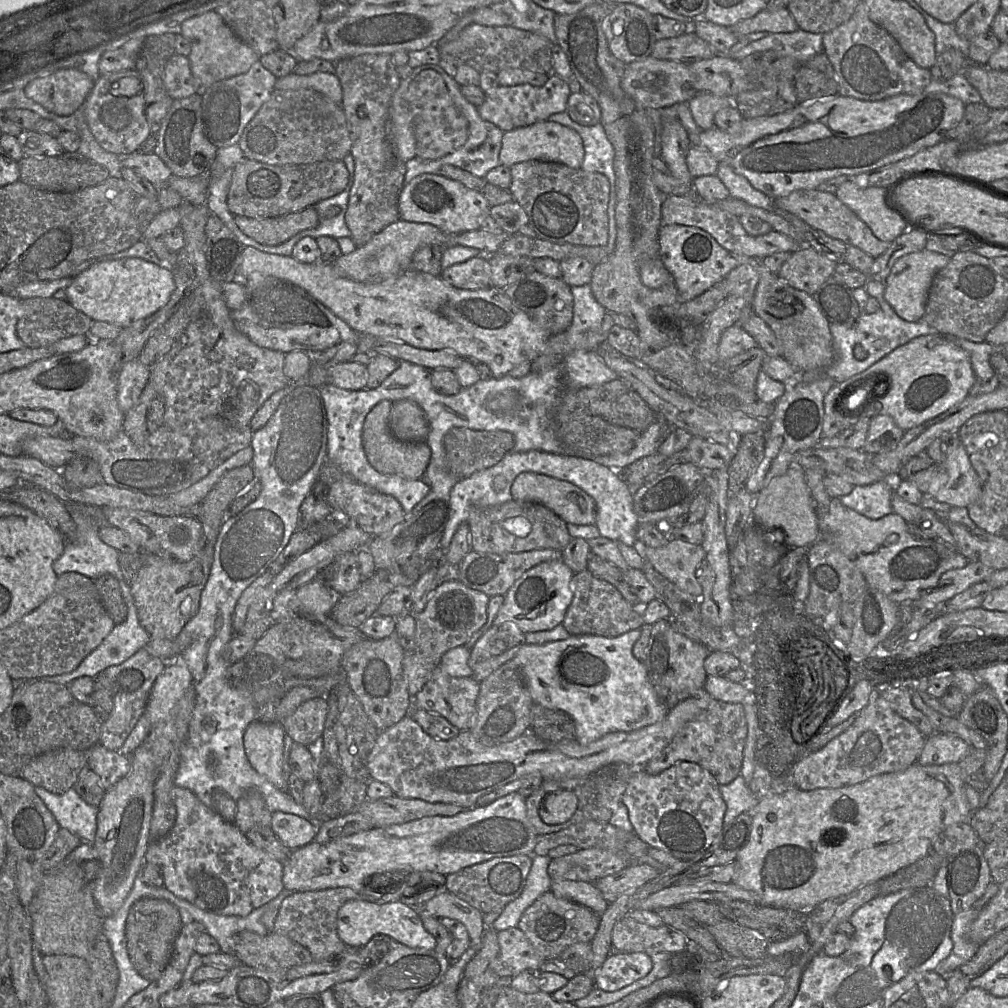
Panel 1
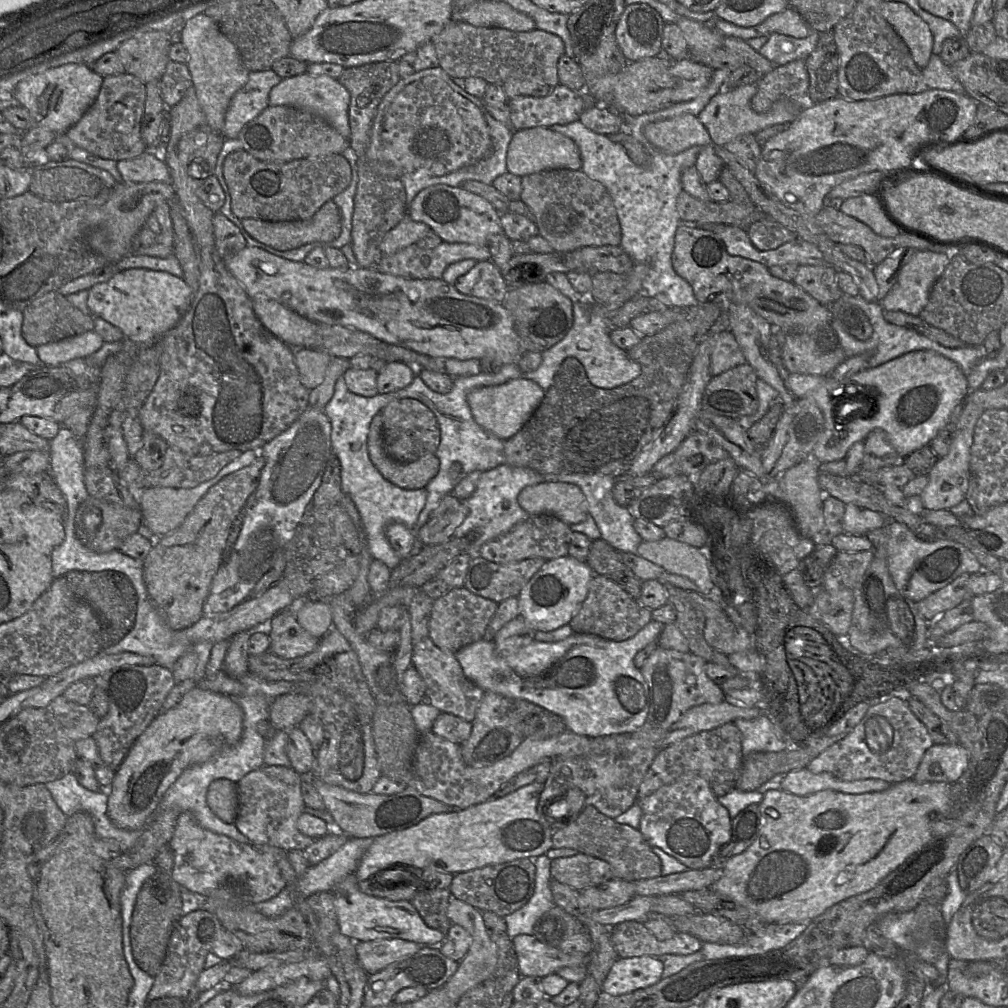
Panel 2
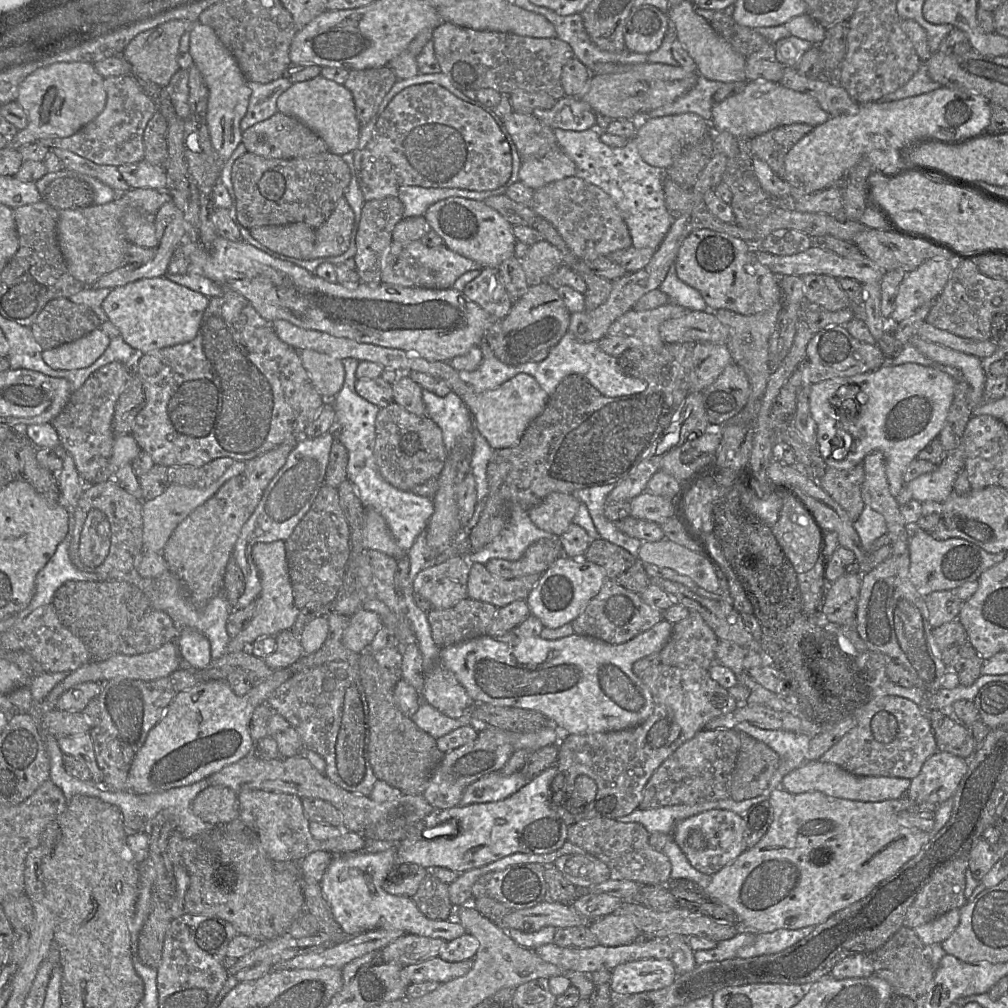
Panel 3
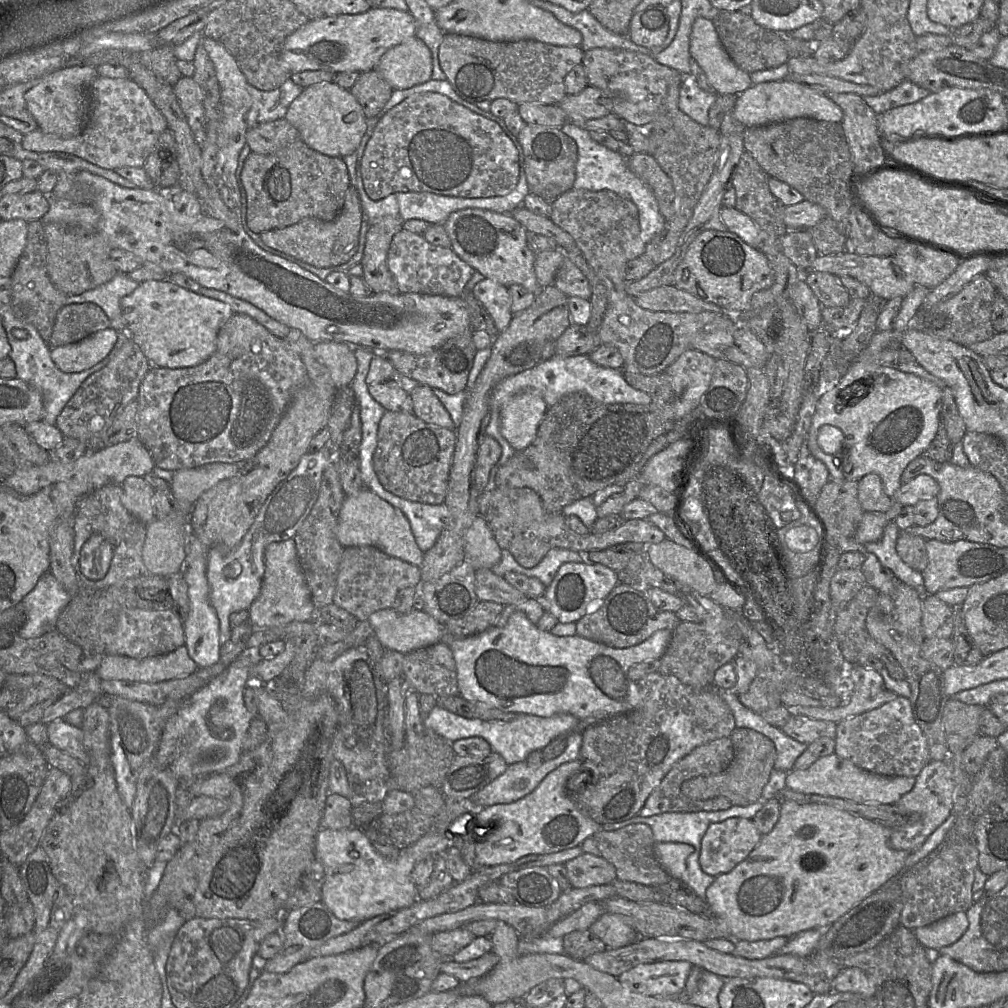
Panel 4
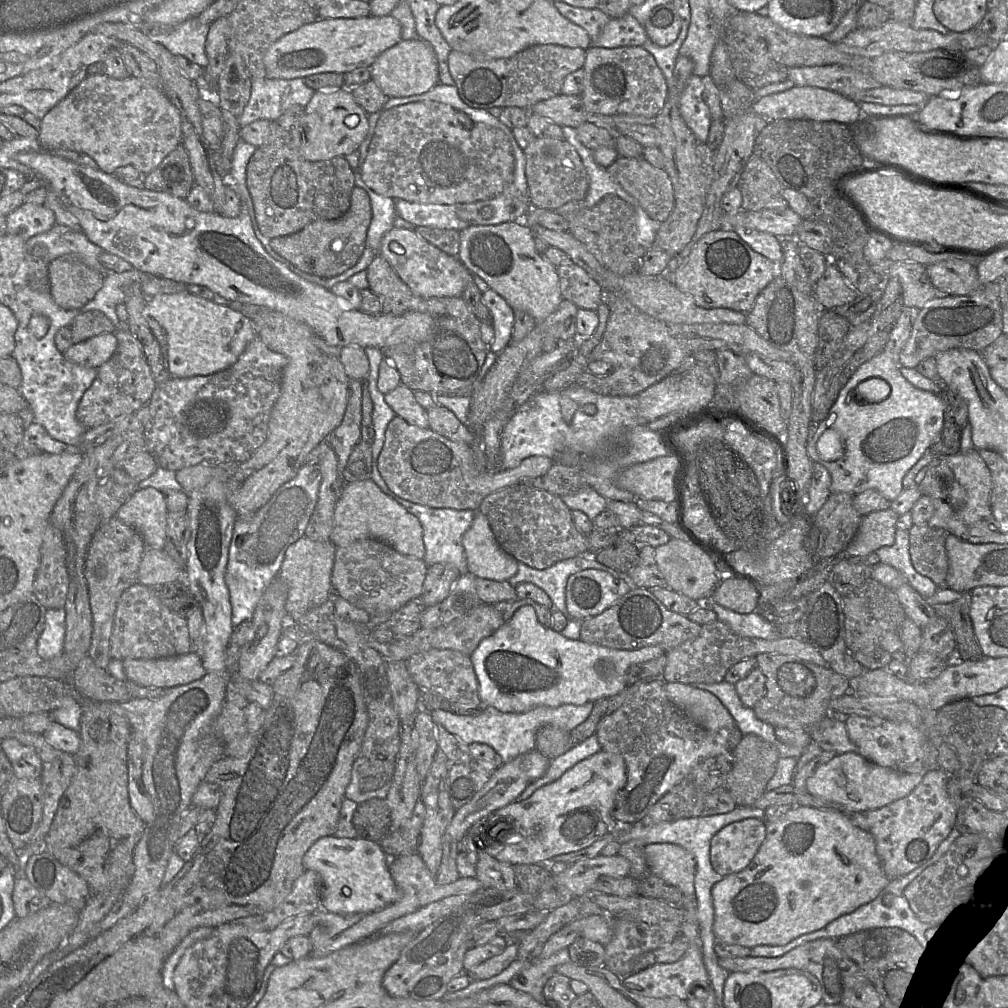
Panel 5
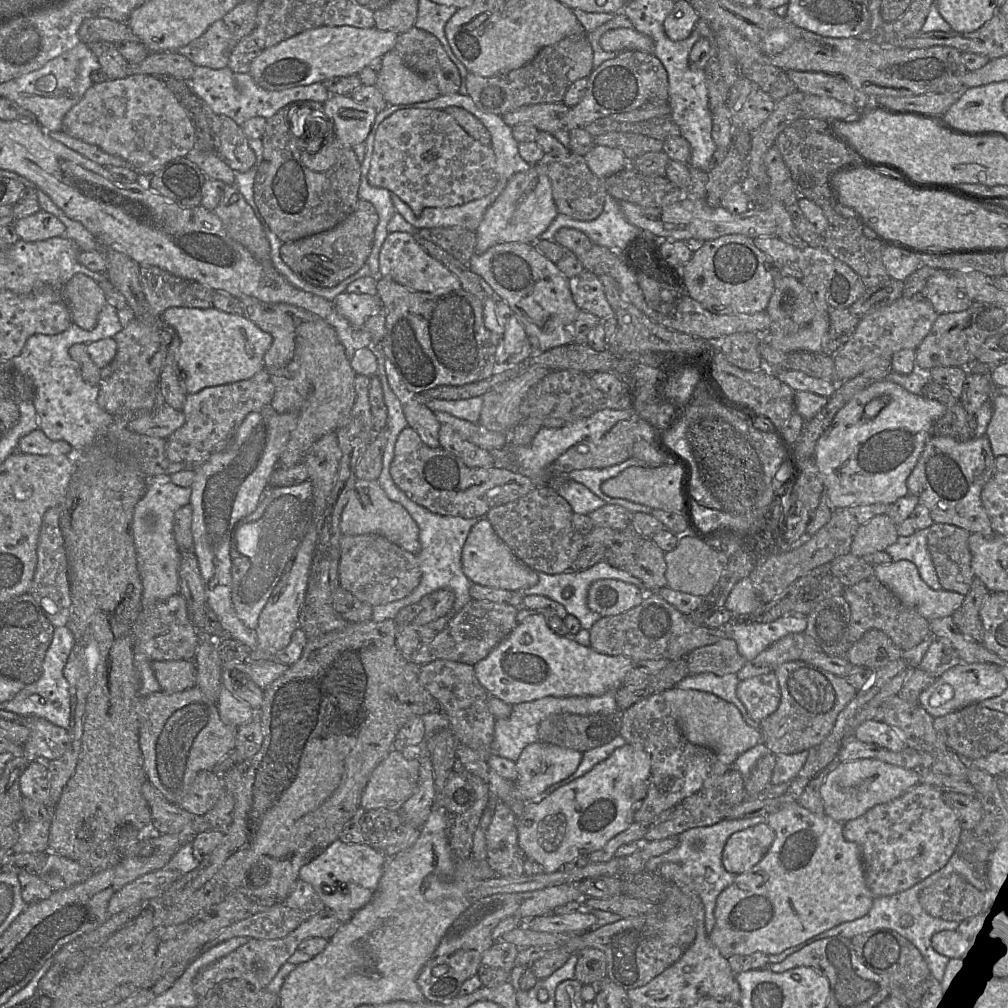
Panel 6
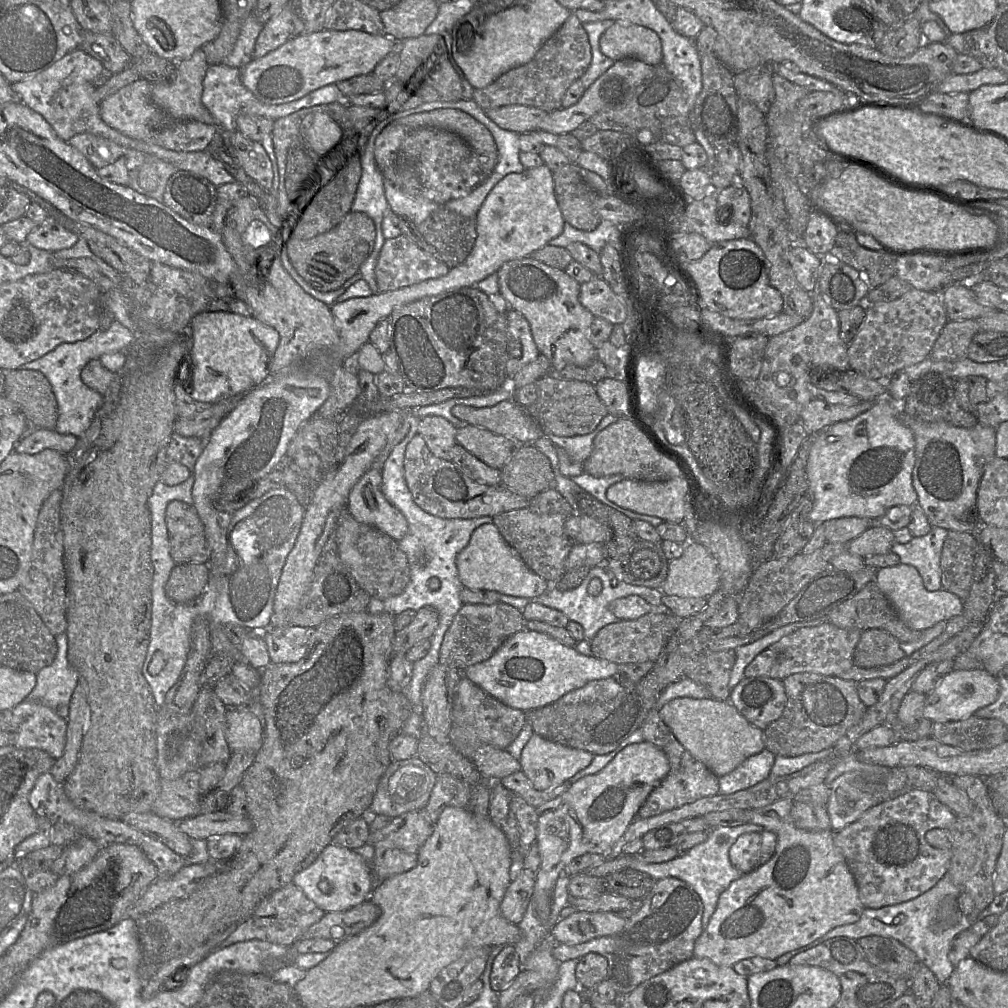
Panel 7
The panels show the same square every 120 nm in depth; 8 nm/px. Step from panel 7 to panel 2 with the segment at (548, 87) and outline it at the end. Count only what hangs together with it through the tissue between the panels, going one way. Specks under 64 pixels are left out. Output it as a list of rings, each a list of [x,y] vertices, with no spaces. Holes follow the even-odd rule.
[[[451,20],[432,40],[439,66],[451,78],[482,78],[488,83],[503,85],[509,80],[527,80],[551,88],[559,85],[558,61],[565,47],[557,35],[535,29],[511,31],[503,28],[474,27]]]

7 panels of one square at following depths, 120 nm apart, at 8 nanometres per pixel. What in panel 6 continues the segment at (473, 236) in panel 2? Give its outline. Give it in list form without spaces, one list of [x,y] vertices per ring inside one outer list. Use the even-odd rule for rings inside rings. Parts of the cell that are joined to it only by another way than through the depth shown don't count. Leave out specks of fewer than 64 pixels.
[[[505,242],[489,248],[481,255],[474,254],[469,261],[470,268],[484,278],[498,297],[508,303],[522,322],[528,336],[535,336],[542,351],[575,342],[575,321],[580,311],[570,288],[570,279],[557,265],[541,254],[534,242]]]

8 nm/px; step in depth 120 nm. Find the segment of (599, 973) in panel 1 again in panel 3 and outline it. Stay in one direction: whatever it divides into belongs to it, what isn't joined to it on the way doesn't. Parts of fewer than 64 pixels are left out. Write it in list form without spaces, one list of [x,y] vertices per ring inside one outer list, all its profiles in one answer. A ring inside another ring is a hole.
[[[671,959],[627,962],[612,971],[610,988],[616,996],[659,990],[671,985],[678,976]]]

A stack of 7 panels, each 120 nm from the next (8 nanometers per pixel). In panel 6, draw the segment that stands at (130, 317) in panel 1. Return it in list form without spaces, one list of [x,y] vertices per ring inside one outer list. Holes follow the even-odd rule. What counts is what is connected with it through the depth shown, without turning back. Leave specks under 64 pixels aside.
[[[214,306],[211,308],[189,308],[189,307],[170,307],[163,313],[163,320],[166,324],[171,326],[177,332],[180,338],[180,345],[178,349],[178,368],[179,368],[179,379],[183,381],[183,386],[187,394],[195,394],[206,387],[217,386],[241,380],[246,380],[253,377],[258,371],[264,368],[264,356],[270,348],[273,338],[271,334],[261,330],[254,322],[248,319],[244,314],[231,314],[221,310],[218,310]]]

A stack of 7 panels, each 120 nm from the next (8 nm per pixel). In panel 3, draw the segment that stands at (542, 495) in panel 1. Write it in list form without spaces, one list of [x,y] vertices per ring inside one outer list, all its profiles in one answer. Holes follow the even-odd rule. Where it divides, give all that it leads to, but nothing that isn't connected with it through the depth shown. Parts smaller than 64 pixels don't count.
[[[554,492],[528,511],[531,521],[551,534],[561,536],[570,525],[581,505],[574,494]]]

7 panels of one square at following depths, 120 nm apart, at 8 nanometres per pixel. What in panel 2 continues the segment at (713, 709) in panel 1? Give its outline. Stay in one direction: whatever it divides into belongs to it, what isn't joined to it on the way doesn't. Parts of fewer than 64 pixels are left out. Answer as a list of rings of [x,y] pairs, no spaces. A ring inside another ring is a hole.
[[[734,722],[686,737],[662,749],[641,782],[638,799],[672,784],[685,775],[699,775],[709,783],[715,796],[721,797],[736,788],[743,768],[742,733]]]

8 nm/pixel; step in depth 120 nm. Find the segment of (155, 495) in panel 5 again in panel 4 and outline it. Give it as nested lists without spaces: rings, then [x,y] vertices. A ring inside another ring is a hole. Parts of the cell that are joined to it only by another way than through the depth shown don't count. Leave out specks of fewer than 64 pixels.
[[[129,476],[121,483],[122,504],[125,509],[143,524],[151,522],[155,517],[152,497],[155,489],[143,477]]]

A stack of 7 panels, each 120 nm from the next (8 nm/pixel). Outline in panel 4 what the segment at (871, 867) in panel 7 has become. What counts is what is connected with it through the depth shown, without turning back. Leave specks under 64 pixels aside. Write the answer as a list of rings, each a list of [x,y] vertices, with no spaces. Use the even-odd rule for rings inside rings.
[[[930,761],[916,777],[914,788],[894,804],[902,813],[906,813],[906,822],[891,829],[891,847],[909,853],[918,851],[928,837],[951,814],[953,809],[953,790],[952,763],[950,761]]]

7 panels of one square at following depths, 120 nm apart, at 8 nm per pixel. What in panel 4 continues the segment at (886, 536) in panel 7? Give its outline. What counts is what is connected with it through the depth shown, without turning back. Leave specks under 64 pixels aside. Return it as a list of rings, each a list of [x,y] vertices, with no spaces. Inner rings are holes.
[[[892,499],[892,506],[884,513],[864,512],[854,534],[856,542],[864,546],[866,543],[879,541],[883,536],[886,525],[895,520],[903,507],[903,505]]]

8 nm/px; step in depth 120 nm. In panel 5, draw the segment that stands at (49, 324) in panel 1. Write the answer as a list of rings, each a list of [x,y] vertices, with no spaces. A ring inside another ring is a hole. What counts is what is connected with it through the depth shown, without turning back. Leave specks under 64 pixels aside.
[[[81,311],[69,326],[73,344],[104,333],[115,333],[116,326],[100,311]]]

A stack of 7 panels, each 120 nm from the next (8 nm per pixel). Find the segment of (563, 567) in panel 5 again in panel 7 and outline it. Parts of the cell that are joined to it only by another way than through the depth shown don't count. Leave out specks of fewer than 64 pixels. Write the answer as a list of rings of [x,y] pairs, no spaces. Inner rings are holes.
[[[598,565],[591,568],[583,582],[575,589],[561,591],[553,584],[550,584],[550,587],[544,594],[531,601],[537,601],[547,607],[556,609],[566,615],[570,621],[581,624],[584,630],[585,639],[591,641],[601,628],[619,620],[610,610],[611,603],[616,599],[630,595],[642,597],[653,607],[663,607],[662,596],[664,594],[660,589],[652,589],[618,581],[604,565]],[[593,579],[599,579],[602,583],[601,593],[596,596],[592,596],[588,592],[588,587]]]

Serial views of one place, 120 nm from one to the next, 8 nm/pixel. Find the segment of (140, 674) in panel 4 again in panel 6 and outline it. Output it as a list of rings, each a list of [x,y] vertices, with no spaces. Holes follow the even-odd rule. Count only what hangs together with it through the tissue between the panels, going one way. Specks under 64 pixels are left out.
[[[152,660],[151,667],[162,692],[178,693],[196,686],[197,668],[194,660]]]

